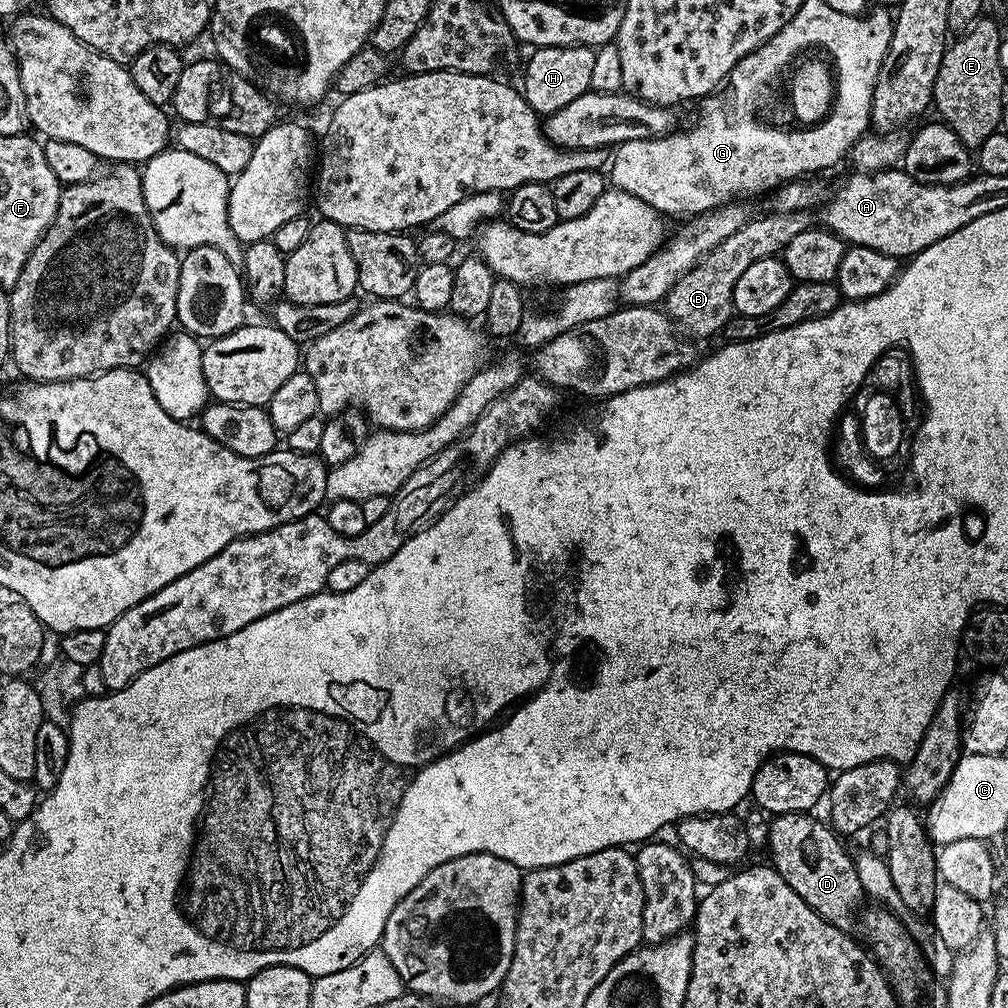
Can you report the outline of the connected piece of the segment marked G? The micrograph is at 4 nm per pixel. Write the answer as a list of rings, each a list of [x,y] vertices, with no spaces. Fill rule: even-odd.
[[[821,7],[819,11],[817,16],[809,18],[807,35],[822,44],[824,40],[837,70],[840,71],[840,89],[836,92],[836,105],[821,124],[816,124],[813,128],[796,128],[793,132],[784,128],[767,128],[760,125],[756,118],[747,120],[740,108],[733,110],[732,117],[728,116],[726,105],[708,102],[708,116],[698,116],[696,125],[689,132],[673,130],[667,136],[654,136],[650,140],[627,140],[619,145],[615,149],[616,157],[613,160],[611,157],[610,160],[611,183],[634,194],[634,198],[642,198],[642,202],[646,202],[655,212],[665,217],[692,218],[735,201],[739,192],[760,192],[763,188],[771,189],[777,184],[796,182],[801,178],[808,178],[811,172],[824,172],[827,168],[834,167],[843,156],[845,159],[851,153],[852,147],[860,141],[860,137],[869,131],[874,82],[878,78],[878,70],[882,66],[892,37],[894,16],[884,8],[878,9],[877,12],[869,11],[862,16],[838,14],[838,10],[825,7]]]

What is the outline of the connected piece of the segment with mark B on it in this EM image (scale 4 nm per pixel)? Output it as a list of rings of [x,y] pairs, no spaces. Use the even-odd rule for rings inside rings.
[[[775,210],[770,214],[760,216],[757,220],[745,220],[741,228],[726,238],[726,242],[714,246],[714,250],[707,252],[691,270],[678,278],[678,282],[674,282],[662,301],[662,308],[685,337],[700,341],[715,332],[716,335],[723,333],[734,315],[734,285],[738,278],[742,278],[742,273],[749,266],[754,266],[754,262],[762,262],[762,258],[779,257],[790,238],[795,238],[797,234],[802,234],[802,230],[810,227],[810,220],[804,214]]]

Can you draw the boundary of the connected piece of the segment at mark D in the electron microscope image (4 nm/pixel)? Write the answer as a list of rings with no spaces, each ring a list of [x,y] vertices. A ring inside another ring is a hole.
[[[807,812],[772,816],[768,824],[768,852],[772,855],[771,867],[776,873],[830,926],[851,933],[857,927],[860,899],[865,899],[863,886],[853,855],[844,849],[845,841],[823,819],[815,820]]]

